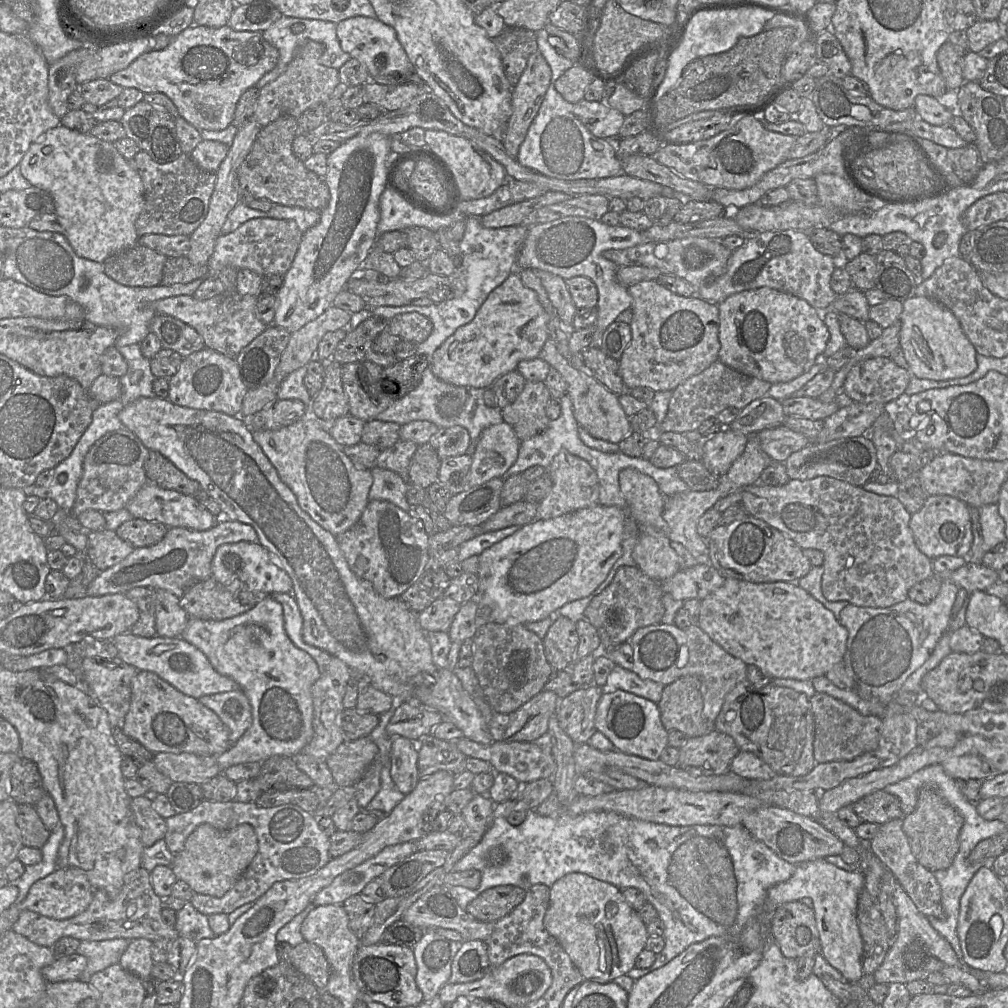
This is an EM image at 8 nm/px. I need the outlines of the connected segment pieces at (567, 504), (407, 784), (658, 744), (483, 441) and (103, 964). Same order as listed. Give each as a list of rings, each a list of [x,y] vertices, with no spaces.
[[[561,450],[552,460],[547,472],[552,479],[549,494],[538,504],[536,519],[547,520],[599,503],[599,481],[596,471],[584,459]]]
[[[399,735],[391,736],[391,778],[404,795],[415,789],[420,780],[418,742]]]
[[[617,689],[603,693],[596,708],[595,727],[614,745],[614,750],[658,760],[668,746],[668,730],[662,724],[658,704],[633,693]]]
[[[504,421],[485,428],[472,455],[470,486],[503,478],[517,460],[520,442],[513,428]]]
[[[123,938],[102,941],[80,941],[76,954],[86,957],[87,966],[79,980],[88,983],[94,973],[119,963],[129,942],[130,940]]]

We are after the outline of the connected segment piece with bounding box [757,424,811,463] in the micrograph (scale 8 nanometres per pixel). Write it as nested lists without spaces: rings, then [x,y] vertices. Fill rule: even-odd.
[[[785,425],[760,431],[758,439],[762,450],[772,460],[783,462],[794,452],[806,447],[811,441]]]

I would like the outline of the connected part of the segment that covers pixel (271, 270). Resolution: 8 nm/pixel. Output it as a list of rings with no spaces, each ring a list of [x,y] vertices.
[[[253,218],[228,234],[220,234],[208,260],[210,274],[216,274],[226,266],[249,269],[261,276],[284,276],[290,269],[298,251],[303,233],[294,220]]]

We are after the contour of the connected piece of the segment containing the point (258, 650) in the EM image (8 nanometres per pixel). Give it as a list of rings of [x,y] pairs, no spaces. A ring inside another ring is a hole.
[[[266,596],[251,610],[219,621],[190,618],[180,637],[200,649],[217,672],[233,679],[250,701],[252,724],[235,744],[217,756],[222,773],[226,768],[240,763],[262,763],[272,756],[293,757],[310,742],[314,716],[311,691],[320,672],[316,661],[306,651],[298,648],[287,635],[283,606],[278,601]]]

